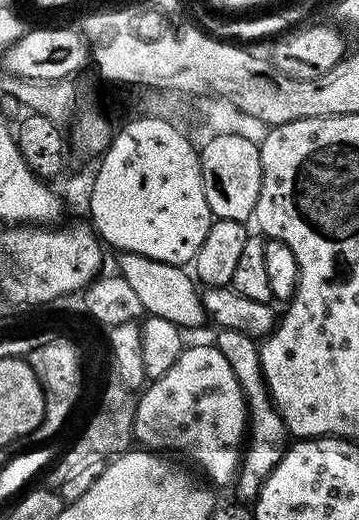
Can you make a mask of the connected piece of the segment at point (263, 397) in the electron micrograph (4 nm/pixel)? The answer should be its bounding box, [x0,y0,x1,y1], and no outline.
[216,330,288,501]

